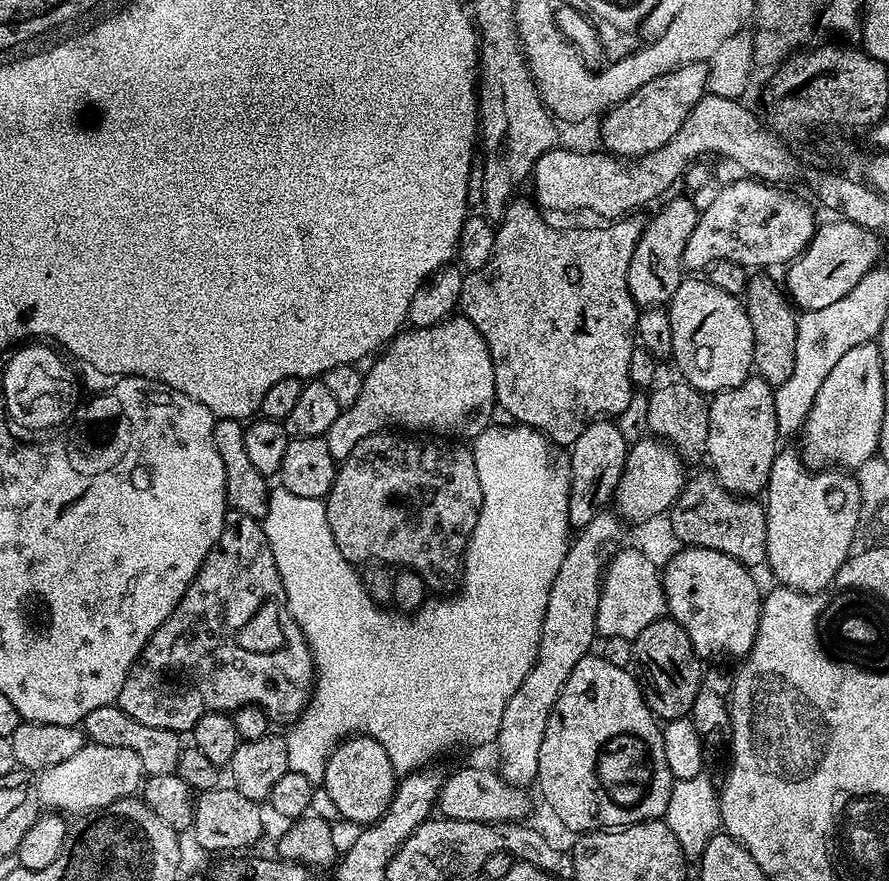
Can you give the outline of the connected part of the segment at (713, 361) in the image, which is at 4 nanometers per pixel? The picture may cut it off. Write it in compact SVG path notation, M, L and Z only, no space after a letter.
M707 278L680 281L678 290L674 290L672 299L666 305L670 314L670 330L674 330L674 350L671 359L676 360L676 368L681 372L683 383L697 388L701 394L715 394L727 388L737 388L748 379L754 365L754 330L750 326L748 309L744 307L741 297L726 294L718 290Z

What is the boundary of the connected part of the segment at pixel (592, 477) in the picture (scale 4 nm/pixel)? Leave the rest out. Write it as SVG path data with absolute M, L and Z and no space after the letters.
M612 418L594 420L586 426L586 430L582 430L582 434L578 434L578 438L570 446L572 456L567 457L570 473L568 523L573 529L586 527L599 512L609 507L622 478L629 447L630 442L622 434L619 423Z

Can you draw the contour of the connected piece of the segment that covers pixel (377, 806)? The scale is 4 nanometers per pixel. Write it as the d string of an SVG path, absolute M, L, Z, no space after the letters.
M359 734L340 741L330 754L324 771L322 787L332 804L355 826L372 824L390 806L396 792L398 773L390 762L390 754L374 738Z

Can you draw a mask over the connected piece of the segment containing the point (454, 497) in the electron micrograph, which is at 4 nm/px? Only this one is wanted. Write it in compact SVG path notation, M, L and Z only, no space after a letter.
M392 430L375 432L362 438L362 442L358 442L358 446L354 446L354 450L350 450L346 459L339 461L332 489L328 491L326 497L326 518L330 526L330 534L334 534L334 542L338 546L338 550L342 550L344 557L354 565L364 566L369 562L379 562L385 566L413 568L423 578L429 589L448 588L452 583L453 587L462 572L464 547L468 545L468 539L472 536L474 526L478 522L478 514L482 510L482 486L478 482L478 470L474 466L472 450L467 443L423 444L422 441L411 440L408 436L411 435L397 434Z

